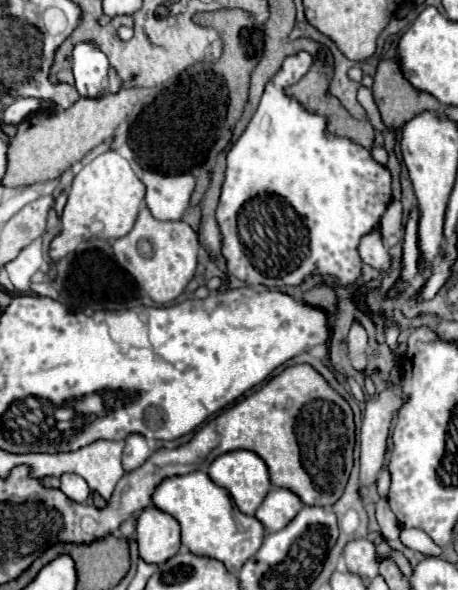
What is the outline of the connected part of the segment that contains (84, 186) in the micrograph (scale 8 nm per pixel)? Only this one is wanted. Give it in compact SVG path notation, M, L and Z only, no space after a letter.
M104 151L94 161L84 165L82 171L74 177L72 187L68 191L68 203L60 217L62 229L50 243L52 263L46 271L46 277L50 281L56 281L58 263L66 259L70 253L74 253L82 241L94 237L96 229L98 229L98 239L120 239L128 235L144 201L144 189L146 187L136 177L130 163L116 151Z

